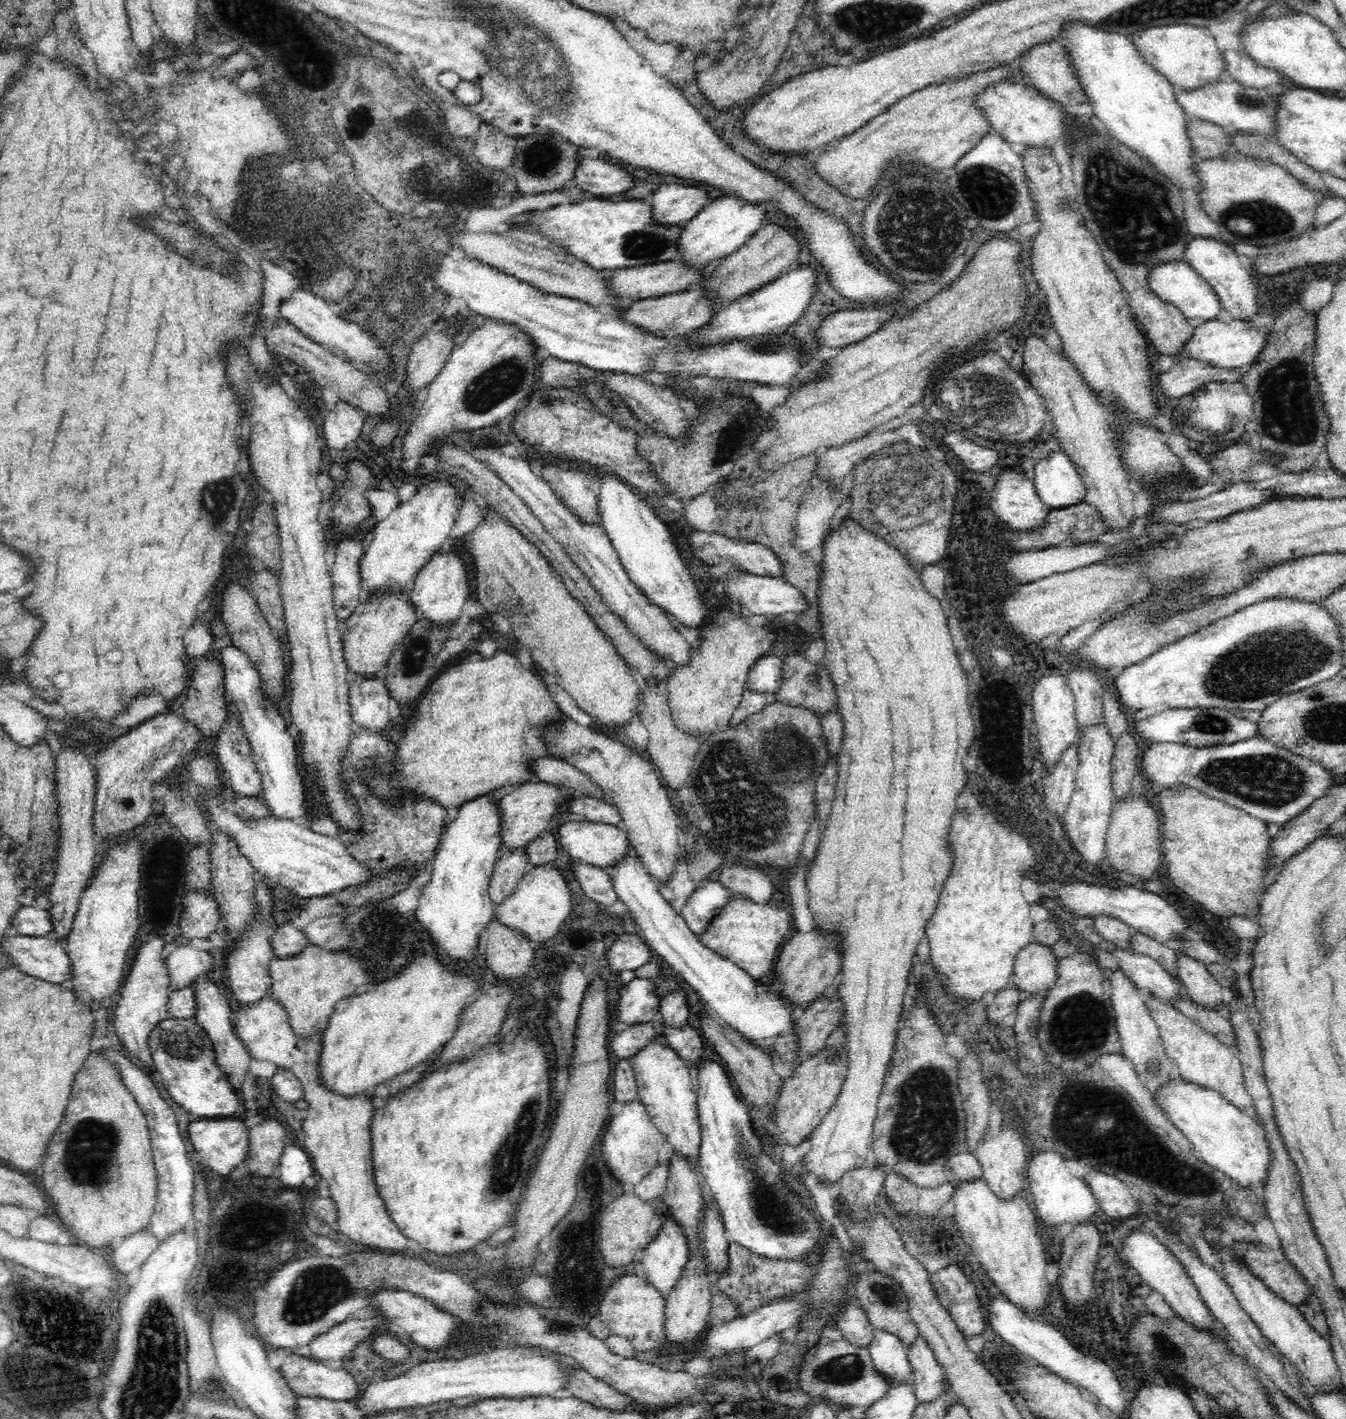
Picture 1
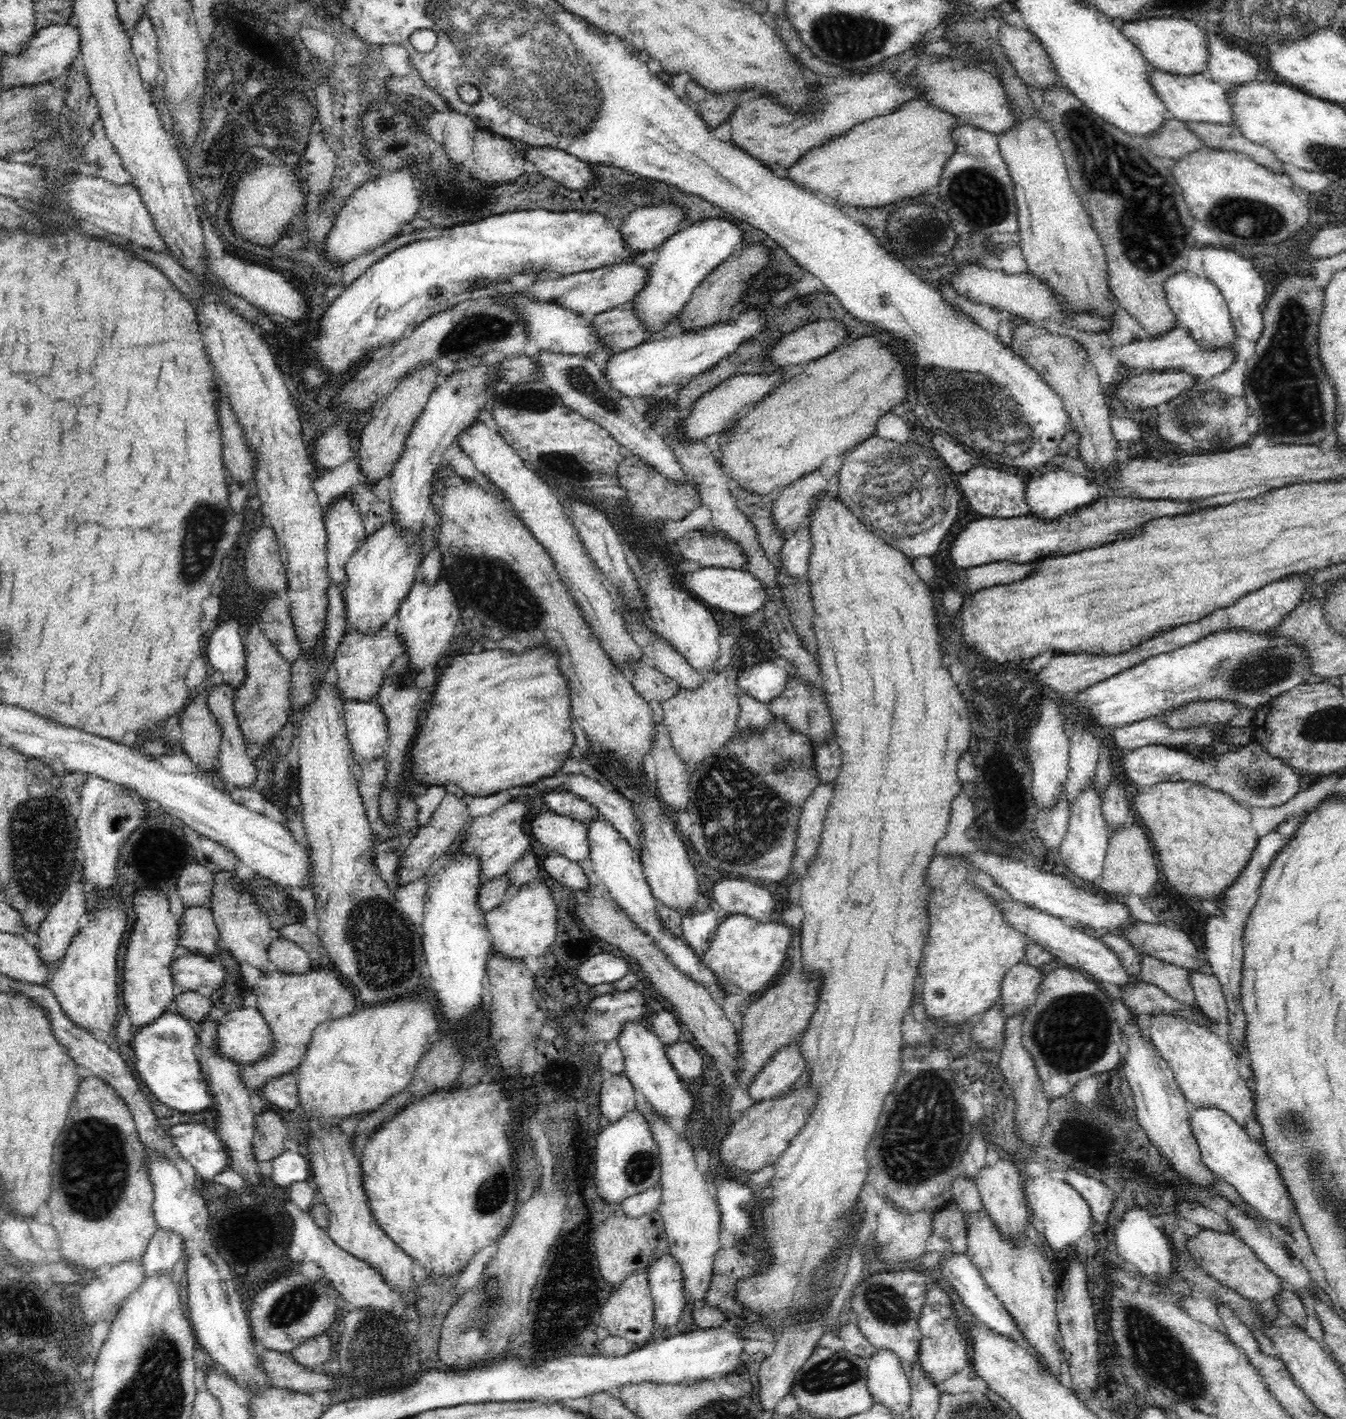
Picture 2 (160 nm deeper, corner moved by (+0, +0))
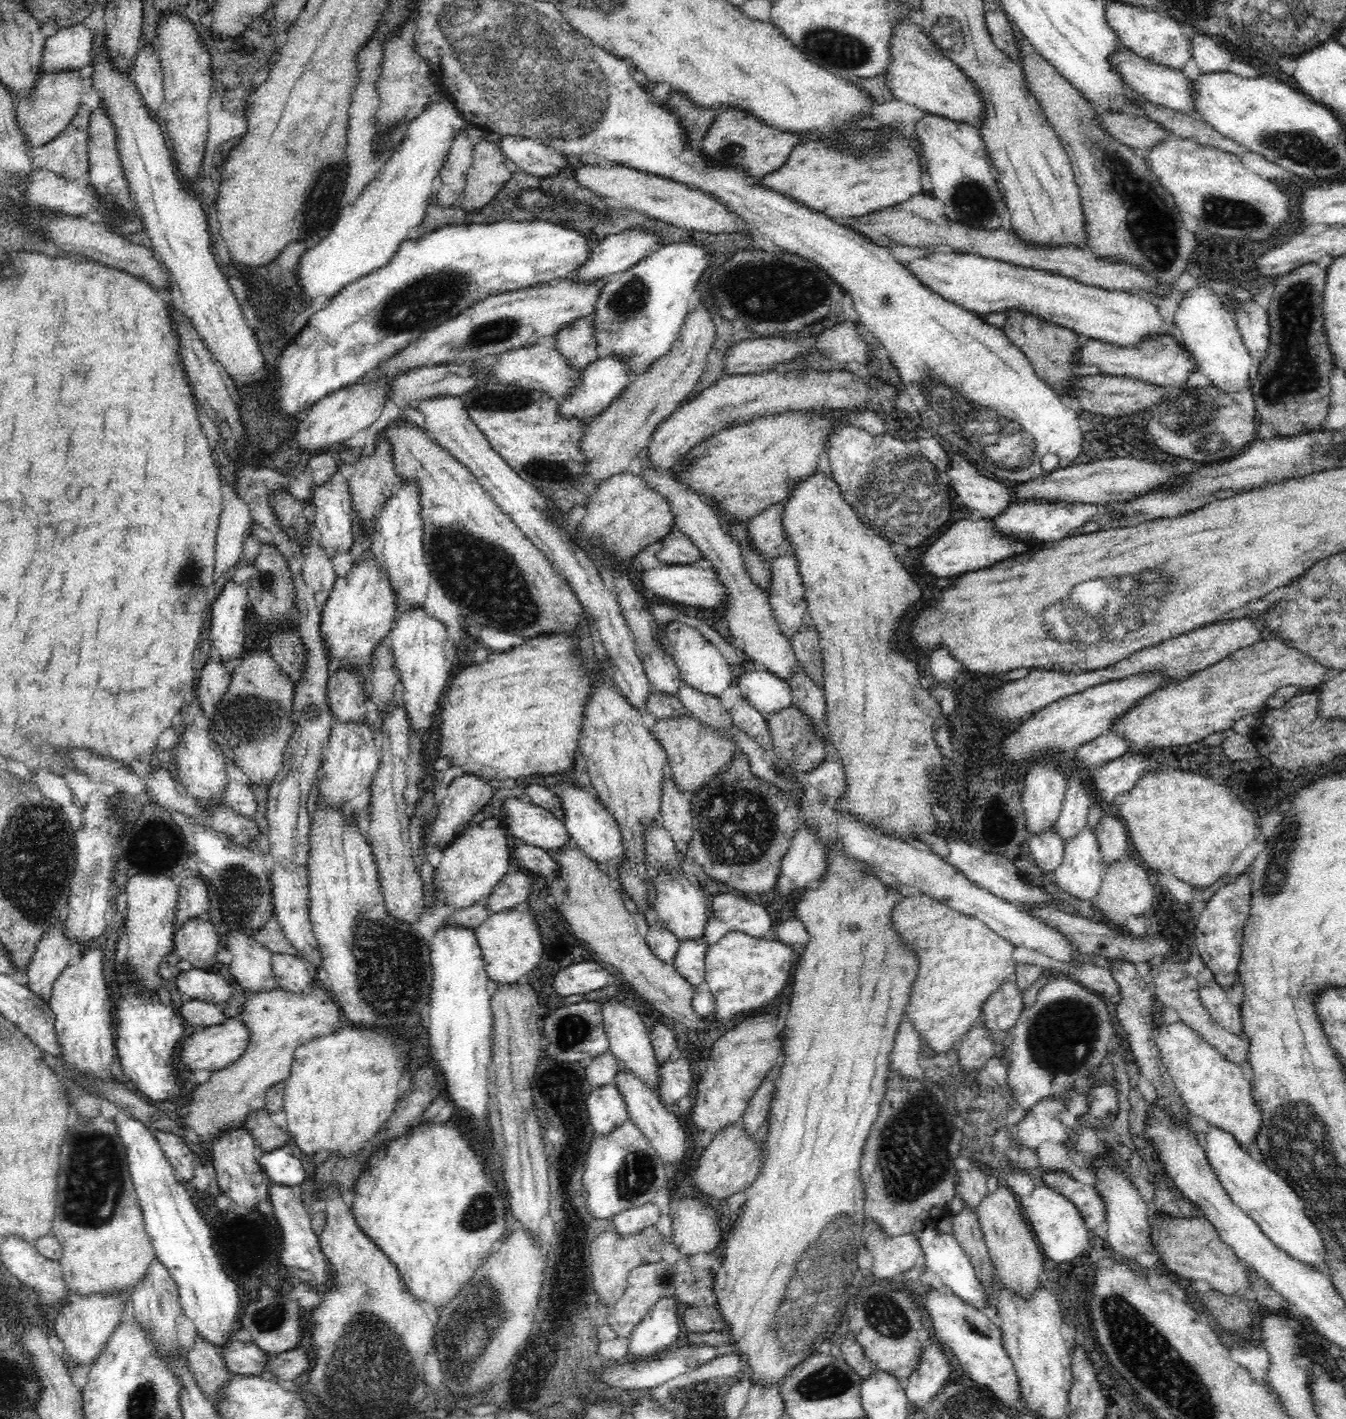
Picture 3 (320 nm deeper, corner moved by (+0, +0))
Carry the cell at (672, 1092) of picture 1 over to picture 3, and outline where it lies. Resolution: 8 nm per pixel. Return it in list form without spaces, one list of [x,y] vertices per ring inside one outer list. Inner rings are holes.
[[[612,998],[607,1000],[603,1006],[603,1025],[607,1031],[607,1039],[609,1040],[609,1051],[621,1061],[622,1066],[632,1074],[636,1075],[638,1079],[647,1082],[651,1081],[651,1086],[659,1089],[659,1070],[660,1064],[655,1059],[655,1050],[652,1048],[649,1031],[644,1021],[634,1011],[630,1005],[623,1003],[619,998]]]

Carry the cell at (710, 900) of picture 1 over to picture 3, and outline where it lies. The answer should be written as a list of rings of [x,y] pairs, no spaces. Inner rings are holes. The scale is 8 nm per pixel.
[[[702,934],[700,938],[681,942],[673,961],[675,968],[695,988],[705,981],[705,954],[707,950],[704,934]]]

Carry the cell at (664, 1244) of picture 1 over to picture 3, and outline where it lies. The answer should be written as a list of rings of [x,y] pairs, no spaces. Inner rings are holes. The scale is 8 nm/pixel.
[[[676,1299],[660,1300],[632,1330],[627,1354],[632,1358],[652,1358],[652,1354],[673,1347],[680,1334],[682,1308]]]

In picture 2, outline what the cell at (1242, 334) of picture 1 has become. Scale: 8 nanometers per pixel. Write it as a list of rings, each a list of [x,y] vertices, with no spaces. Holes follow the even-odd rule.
[[[1184,328],[1170,330],[1168,334],[1162,334],[1158,338],[1136,338],[1129,344],[1111,348],[1110,352],[1126,369],[1152,370],[1158,373],[1178,371],[1192,375],[1196,381],[1208,381],[1222,374],[1234,364],[1232,352],[1226,352],[1226,350],[1212,352],[1203,344],[1196,343],[1196,340],[1192,338],[1192,333]]]

